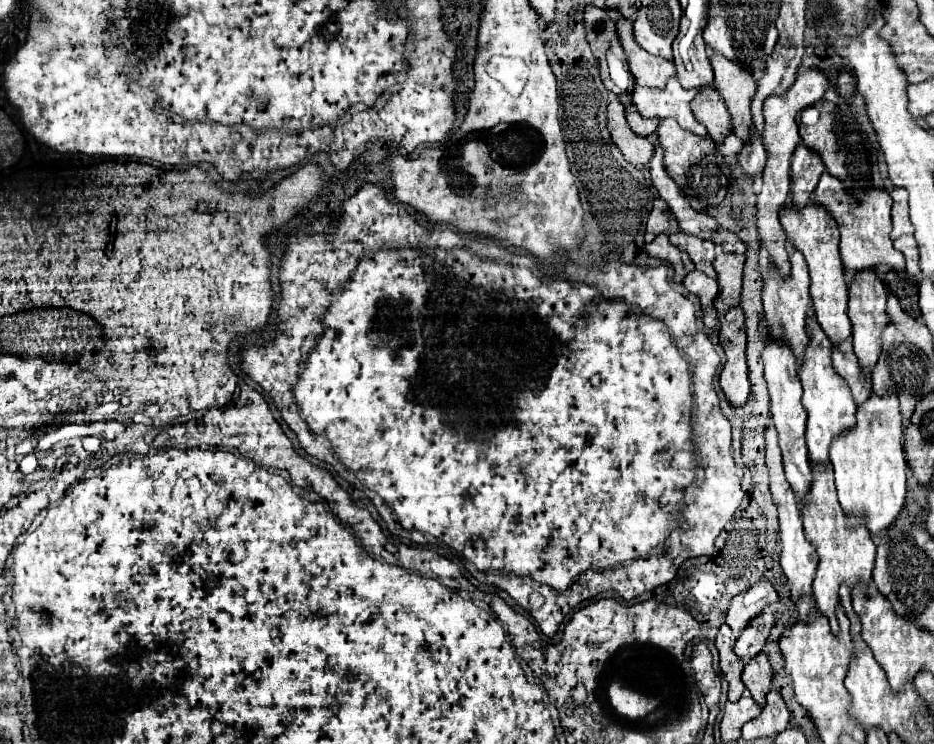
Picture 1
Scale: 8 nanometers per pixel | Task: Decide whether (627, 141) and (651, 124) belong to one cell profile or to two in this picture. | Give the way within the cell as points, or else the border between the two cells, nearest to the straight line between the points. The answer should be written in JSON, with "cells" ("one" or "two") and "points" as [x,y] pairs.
{"cells":"two","points":[[617,97],[624,104],[626,119],[632,131],[642,135],[642,137],[651,137]]}

